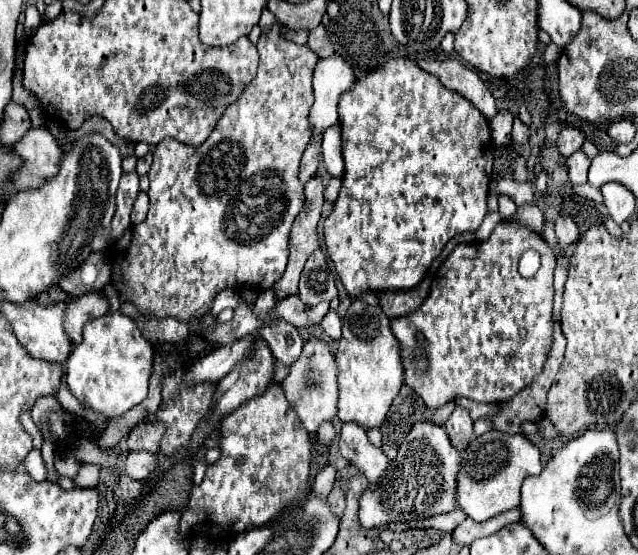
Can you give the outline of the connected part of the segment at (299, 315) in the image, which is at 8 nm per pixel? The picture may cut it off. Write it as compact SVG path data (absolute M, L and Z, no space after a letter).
M288 295L276 303L276 307L272 311L272 319L286 321L288 325L292 325L300 331L300 329L320 325L324 315L328 313L328 307L330 307L330 303L320 303L320 305L316 305L316 309L306 309L304 305L300 305L298 295Z

